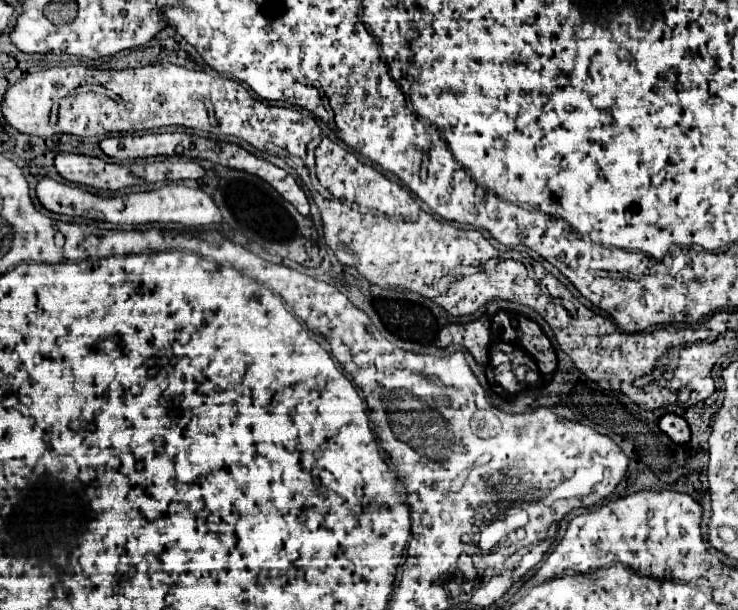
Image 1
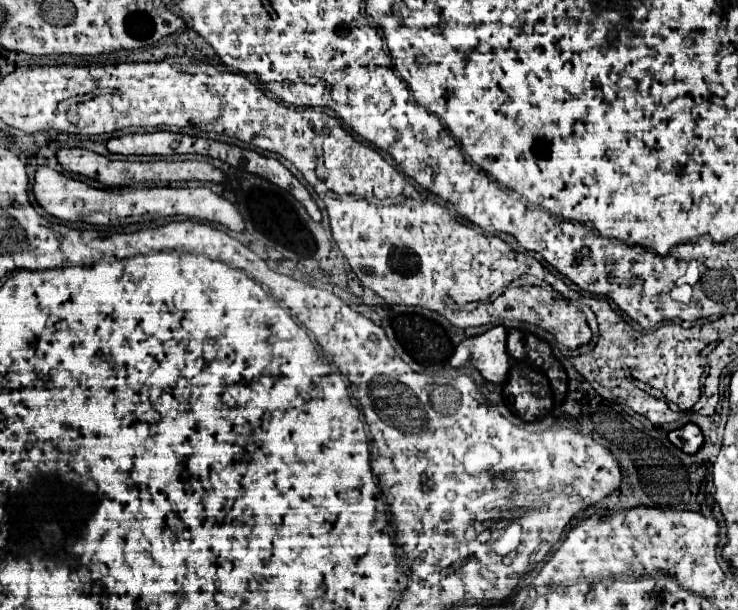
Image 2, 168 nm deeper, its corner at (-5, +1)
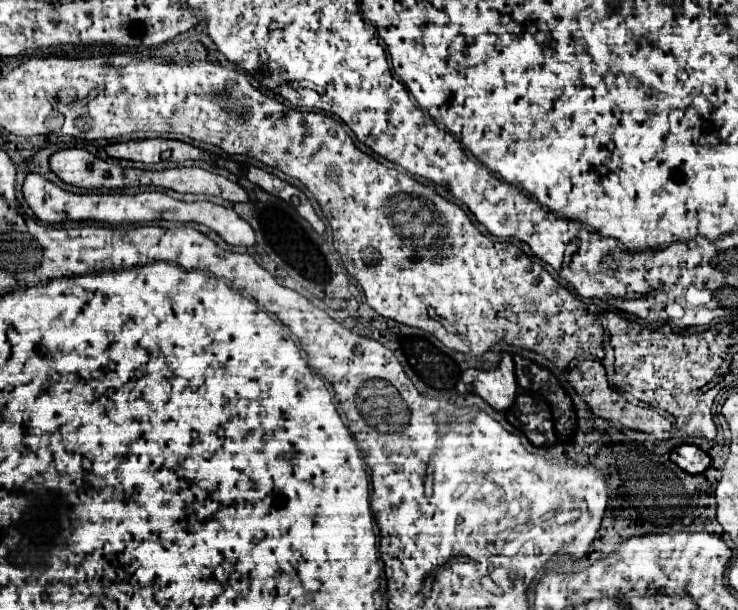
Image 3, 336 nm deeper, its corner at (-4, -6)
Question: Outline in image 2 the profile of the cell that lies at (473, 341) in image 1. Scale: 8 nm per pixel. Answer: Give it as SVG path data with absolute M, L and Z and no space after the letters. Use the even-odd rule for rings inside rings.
M498 325L486 331L484 335L466 339L456 347L450 365L464 367L466 363L472 363L486 381L500 385L506 381L510 371L506 337L508 337L506 327Z

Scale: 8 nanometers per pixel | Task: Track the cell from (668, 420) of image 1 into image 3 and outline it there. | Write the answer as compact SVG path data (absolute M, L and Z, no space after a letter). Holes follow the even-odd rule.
M679 444L671 450L671 460L687 470L689 474L701 474L709 464L711 464L711 458L707 452L703 452L699 446L695 444Z

